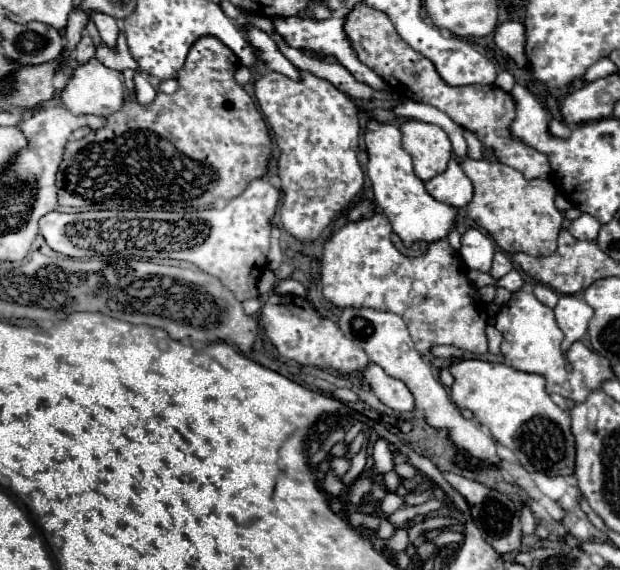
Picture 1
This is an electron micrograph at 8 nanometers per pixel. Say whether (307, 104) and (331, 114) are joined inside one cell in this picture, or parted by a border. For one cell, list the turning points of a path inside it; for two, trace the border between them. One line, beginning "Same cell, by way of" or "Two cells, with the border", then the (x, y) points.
Same cell, by way of (316, 115)

